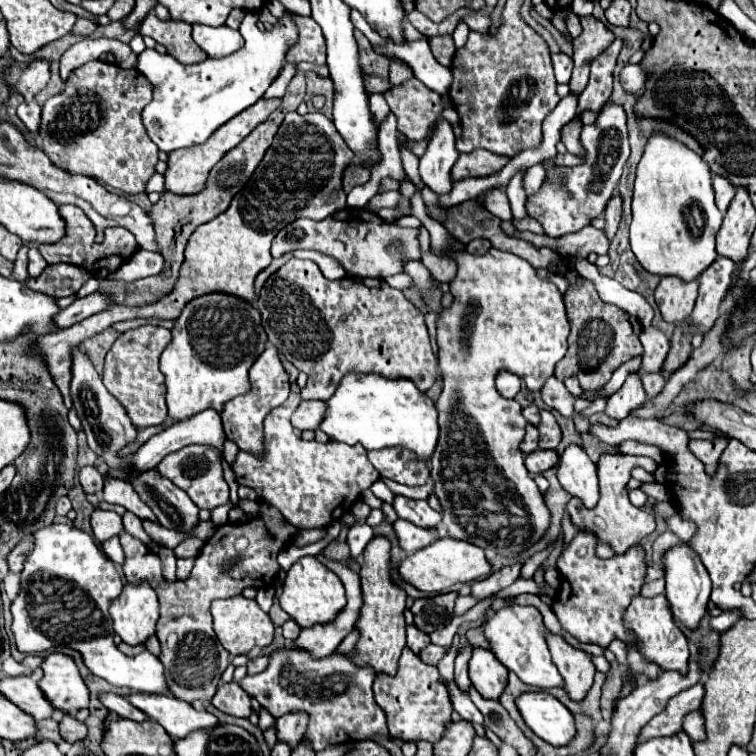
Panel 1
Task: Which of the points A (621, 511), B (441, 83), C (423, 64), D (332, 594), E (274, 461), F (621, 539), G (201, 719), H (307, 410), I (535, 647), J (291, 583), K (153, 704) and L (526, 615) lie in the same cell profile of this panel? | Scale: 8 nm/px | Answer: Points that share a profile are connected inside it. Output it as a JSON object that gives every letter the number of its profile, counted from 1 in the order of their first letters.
{"A":1,"B":2,"C":2,"D":3,"E":4,"F":1,"G":5,"H":6,"I":7,"J":3,"K":5,"L":7}

